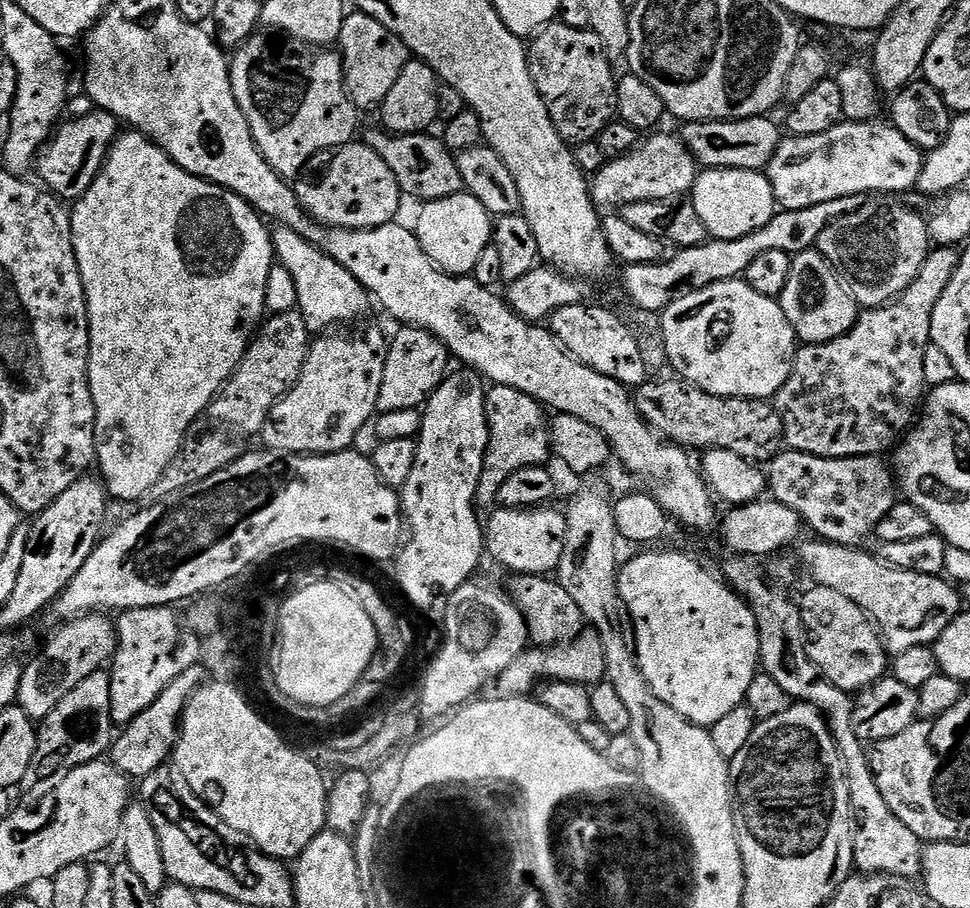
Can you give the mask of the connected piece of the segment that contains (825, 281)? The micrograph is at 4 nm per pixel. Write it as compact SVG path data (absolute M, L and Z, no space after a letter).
M815 250L792 256L790 278L778 299L790 326L796 332L797 341L804 344L825 344L834 338L842 338L858 319L856 299L844 287L827 258Z

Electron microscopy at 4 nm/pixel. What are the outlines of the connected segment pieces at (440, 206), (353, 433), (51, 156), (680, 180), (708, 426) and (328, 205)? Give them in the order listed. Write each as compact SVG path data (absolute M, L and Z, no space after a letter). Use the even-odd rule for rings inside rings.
M461 194L427 201L421 208L424 209L414 223L414 231L424 253L440 267L441 272L449 272L451 276L472 274L482 252L492 244L494 220L482 202L470 194Z
M376 328L352 332L349 336L332 335L336 334L324 334L311 341L296 385L268 415L262 433L265 449L277 454L309 456L346 452L377 415L376 403L382 390L382 370L386 370L389 337L384 337Z
M93 110L90 114L77 116L67 122L69 124L61 123L44 145L38 158L38 172L40 168L39 179L53 196L64 202L75 202L86 194L86 190L90 190L96 175L104 167L112 145L116 143L118 121L109 112Z
M679 135L652 136L645 148L640 146L626 156L609 159L596 174L590 180L592 203L600 210L620 210L625 204L660 202L663 196L691 193L698 165Z
M671 379L660 380L657 384L645 382L634 392L636 409L640 411L645 422L663 439L678 444L685 450L693 450L692 448L700 448L699 450L710 448L730 450L741 456L742 459L753 462L768 462L781 453L784 444L784 421L780 413L768 400L742 400L715 396L685 382L683 379Z
M353 142L345 144L343 148L335 153L332 165L324 176L321 184L299 184L295 185L296 196L302 207L308 211L308 215L321 226L337 230L342 228L377 228L383 224L393 223L400 212L400 200L402 193L398 182L394 178L394 170L382 162L382 158L366 142Z

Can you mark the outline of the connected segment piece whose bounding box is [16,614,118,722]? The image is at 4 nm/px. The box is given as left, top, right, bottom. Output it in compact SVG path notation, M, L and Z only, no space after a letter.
M93 614L61 623L59 627L60 633L50 637L48 645L29 664L23 665L16 704L33 722L43 722L78 682L101 671L116 655L116 626L107 615Z

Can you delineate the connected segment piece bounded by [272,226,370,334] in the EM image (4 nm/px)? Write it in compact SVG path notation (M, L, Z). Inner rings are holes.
M280 226L277 229L272 232L272 247L279 263L290 270L294 286L298 286L296 308L302 314L309 333L320 334L325 330L335 329L332 328L335 324L348 324L351 320L358 319L370 305L369 294L362 282L358 282L358 278L354 278L350 270L334 262L334 258L330 258L323 247L302 238L289 228Z

